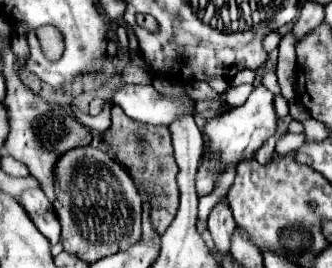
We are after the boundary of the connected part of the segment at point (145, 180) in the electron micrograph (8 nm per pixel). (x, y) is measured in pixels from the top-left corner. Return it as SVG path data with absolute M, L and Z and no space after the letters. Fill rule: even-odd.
M114 106L112 108L112 126L104 132L104 142L114 150L116 158L120 160L120 164L130 172L132 178L136 178L140 182L140 186L144 186L148 198L150 198L150 206L152 206L152 228L156 234L164 234L164 230L168 228L168 224L174 220L174 214L178 210L178 184L176 184L176 174L178 174L178 166L174 162L174 154L172 154L172 140L170 140L170 130L166 126L150 126L150 124L142 124L142 122L134 122L132 118L128 118L124 114L124 110L120 106ZM156 208L162 208L160 212L164 210L170 210L170 220L168 224L160 222L158 218L158 212Z

